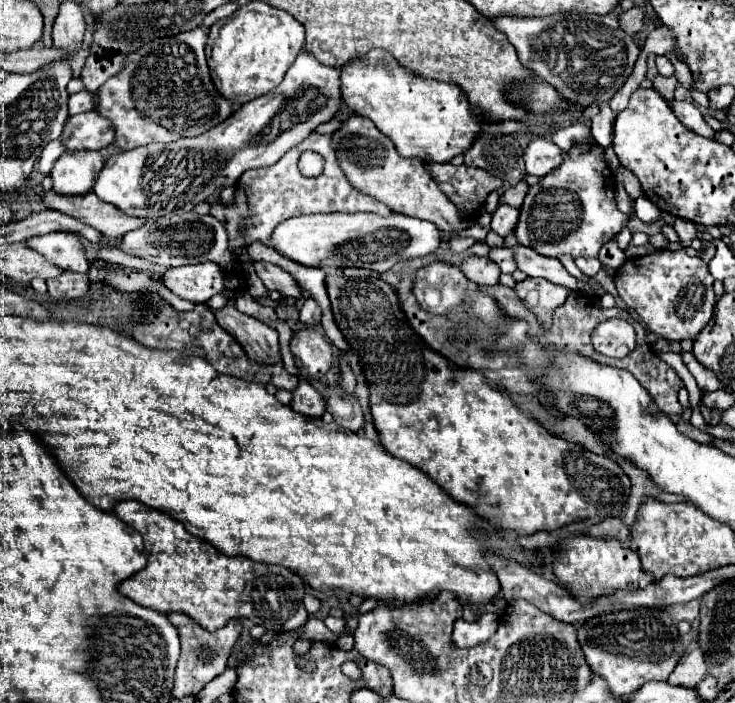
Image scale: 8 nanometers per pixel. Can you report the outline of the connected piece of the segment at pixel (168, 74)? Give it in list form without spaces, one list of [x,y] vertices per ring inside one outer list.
[[[201,27],[147,41],[139,51],[127,55],[127,67],[119,75],[99,87],[95,111],[111,121],[115,129],[113,145],[119,151],[195,137],[231,117],[231,101],[223,99],[211,81],[205,45],[207,33]]]

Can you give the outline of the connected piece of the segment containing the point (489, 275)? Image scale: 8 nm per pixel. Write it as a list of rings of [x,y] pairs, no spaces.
[[[471,255],[471,257],[467,257],[461,263],[461,269],[467,275],[467,279],[477,283],[477,285],[489,287],[489,285],[499,283],[501,271],[499,271],[497,263],[493,263],[489,257],[475,257],[475,255]]]

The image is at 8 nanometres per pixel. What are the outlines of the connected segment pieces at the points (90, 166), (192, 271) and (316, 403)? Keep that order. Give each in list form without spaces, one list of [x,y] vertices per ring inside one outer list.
[[[65,151],[57,163],[51,169],[51,179],[53,179],[53,191],[57,195],[65,195],[65,197],[79,197],[79,195],[87,195],[93,191],[95,179],[99,175],[99,171],[103,169],[103,161],[101,161],[101,153],[99,151]]]
[[[199,263],[169,269],[163,275],[163,283],[177,297],[187,299],[191,303],[205,303],[213,295],[227,291],[225,275],[217,263]]]
[[[301,381],[295,391],[291,391],[293,399],[291,399],[291,407],[307,417],[321,417],[325,413],[325,399],[321,397],[321,393],[309,385],[307,381]]]

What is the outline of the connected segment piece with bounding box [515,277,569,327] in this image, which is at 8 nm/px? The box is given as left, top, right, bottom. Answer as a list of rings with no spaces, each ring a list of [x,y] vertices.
[[[527,277],[525,281],[515,285],[519,299],[539,317],[543,327],[551,325],[551,313],[555,307],[563,305],[569,291],[567,287],[559,287],[547,279]]]

